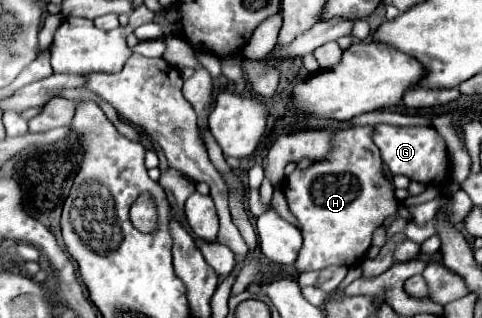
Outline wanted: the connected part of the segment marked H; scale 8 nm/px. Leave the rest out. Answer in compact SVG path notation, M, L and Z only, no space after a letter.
M352 126L336 132L334 150L326 162L314 162L310 168L294 170L286 178L284 194L304 236L296 260L298 272L360 264L370 248L372 232L396 214L399 201L382 172L382 158L372 132L372 126Z

